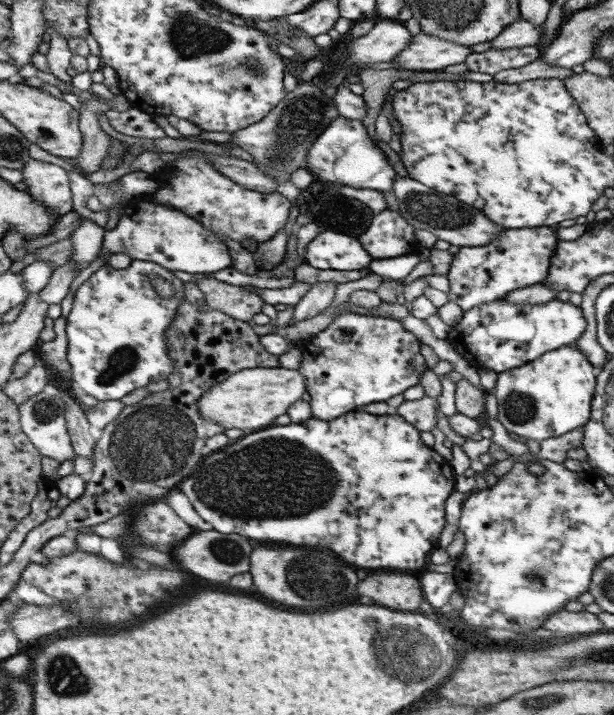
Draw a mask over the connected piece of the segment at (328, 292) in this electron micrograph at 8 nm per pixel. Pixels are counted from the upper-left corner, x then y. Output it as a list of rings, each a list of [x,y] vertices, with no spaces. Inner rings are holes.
[[[317,282],[293,306],[293,324],[320,314],[335,298],[335,282]]]

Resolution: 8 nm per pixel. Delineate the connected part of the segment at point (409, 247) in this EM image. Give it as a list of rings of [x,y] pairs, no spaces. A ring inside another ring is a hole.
[[[385,208],[372,216],[358,241],[371,259],[397,258],[421,249],[414,239],[414,229],[397,211]]]

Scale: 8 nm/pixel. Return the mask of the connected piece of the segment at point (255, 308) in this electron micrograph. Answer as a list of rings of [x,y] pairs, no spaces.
[[[197,278],[194,282],[203,293],[205,306],[213,310],[219,310],[227,317],[245,324],[251,323],[251,316],[261,313],[263,308],[263,296],[259,297],[244,287],[229,286],[223,282],[209,278]]]

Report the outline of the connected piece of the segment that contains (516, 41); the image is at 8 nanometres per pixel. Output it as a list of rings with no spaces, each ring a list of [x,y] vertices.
[[[517,17],[513,22],[506,24],[503,30],[490,42],[493,50],[505,50],[505,48],[521,48],[523,46],[534,46],[540,33],[543,31],[542,24],[534,25],[523,17]]]

